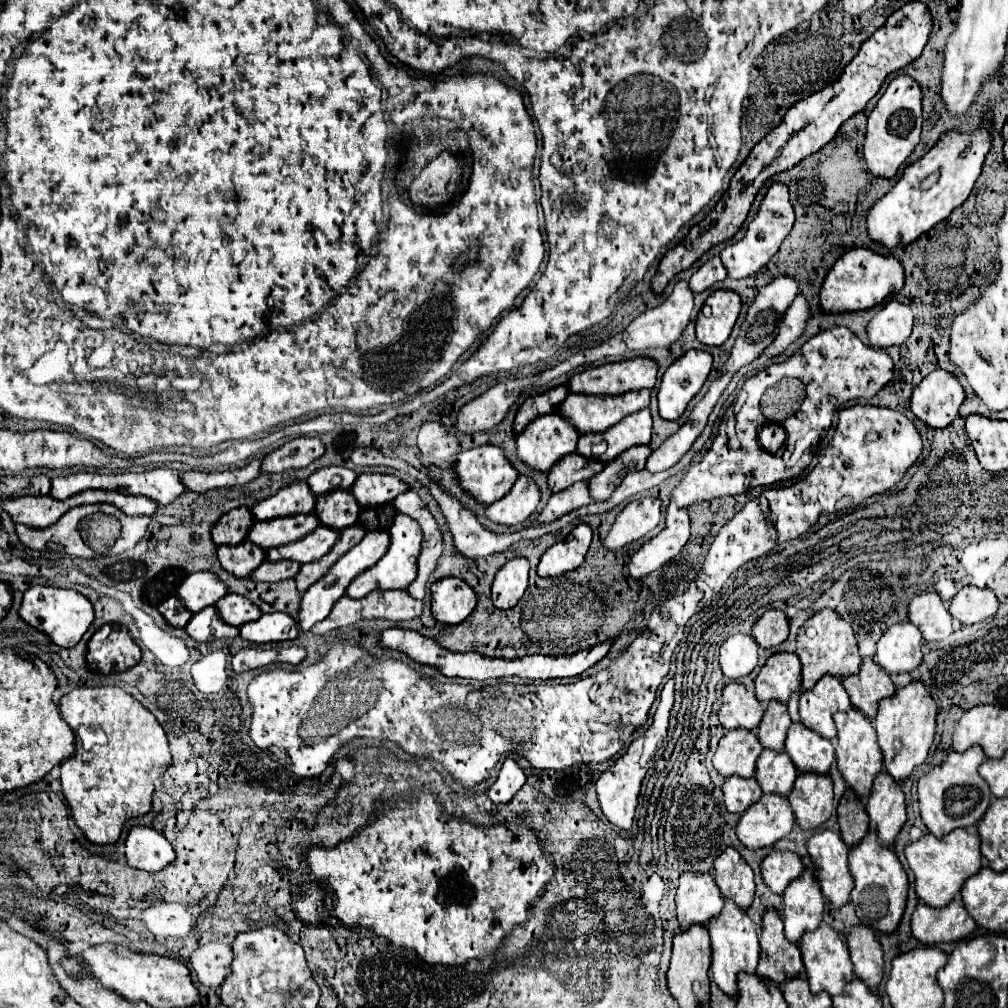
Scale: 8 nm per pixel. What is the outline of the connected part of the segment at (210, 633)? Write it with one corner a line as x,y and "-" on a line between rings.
208,606
208,610
200,610
200,614
194,614
190,618
186,632
198,642
210,642
216,638
236,638
240,634
240,628
222,622
216,608

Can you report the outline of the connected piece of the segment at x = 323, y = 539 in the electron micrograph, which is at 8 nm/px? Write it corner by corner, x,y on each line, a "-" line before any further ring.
320,524
312,534
308,534
308,538
300,538
300,542
266,550
266,558
274,562
276,560
296,560
300,564
316,562
332,550
338,538
340,538
340,530

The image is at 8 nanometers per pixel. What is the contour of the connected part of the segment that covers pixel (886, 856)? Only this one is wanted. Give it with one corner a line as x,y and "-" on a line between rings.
868,830
868,834
862,838
860,844
850,848
848,868
854,878
854,890
852,890
852,902
856,906
856,914
862,924
870,926
878,932
892,932
896,930
904,906
906,906
906,892
908,892
908,876
896,858
896,854
888,848
884,848
878,842
876,830

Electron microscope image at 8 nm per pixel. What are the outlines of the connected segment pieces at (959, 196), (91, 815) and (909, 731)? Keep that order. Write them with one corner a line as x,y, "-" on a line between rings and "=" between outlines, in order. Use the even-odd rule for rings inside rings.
990,118
986,120
986,126
978,132
944,134
942,140
930,152
926,152
918,162
910,164
900,176
900,180
894,184
894,188
868,210
868,236
876,244
894,250
898,246
908,246
924,232
928,232
934,224
948,218
948,214
968,198
976,178
980,176
982,162
990,150
988,126
=
120,686
74,688
60,702
60,714
76,736
76,752
62,762
62,792
90,842
116,842
128,818
150,810
154,780
172,760
166,734
154,714
=
912,680
910,684
898,688
894,692
894,696
880,700
880,708
878,708
878,714
874,718
874,728
878,734
878,744
880,744
882,754
884,754
886,770
898,782
906,780
910,776
910,772
928,758
928,752
930,752
930,746
934,740
936,714
938,714
938,704
920,680
-
894,740
902,742
900,752
892,750

